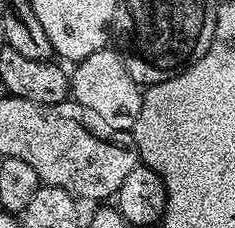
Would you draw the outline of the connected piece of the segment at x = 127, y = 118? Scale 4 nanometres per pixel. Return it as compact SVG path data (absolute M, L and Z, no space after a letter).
M107 46L96 50L96 54L88 54L88 58L77 61L69 73L70 96L80 106L100 114L108 126L116 126L116 130L131 131L140 118L143 89L128 74L128 66L122 61L121 51Z

